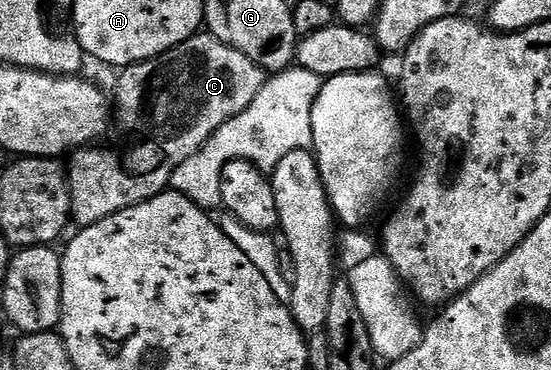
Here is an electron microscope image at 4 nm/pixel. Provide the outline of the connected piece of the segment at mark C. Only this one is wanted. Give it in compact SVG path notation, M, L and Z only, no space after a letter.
M207 33L190 36L185 43L178 44L165 55L147 59L145 63L135 63L123 68L116 79L116 99L114 95L114 123L121 127L132 140L124 147L124 152L107 151L104 145L89 145L73 154L66 163L68 188L72 198L71 220L81 229L94 225L122 209L130 209L142 201L150 201L155 195L169 190L174 169L182 161L194 157L206 141L230 117L238 117L254 97L264 88L266 73L246 53L238 53L230 45L218 41Z

